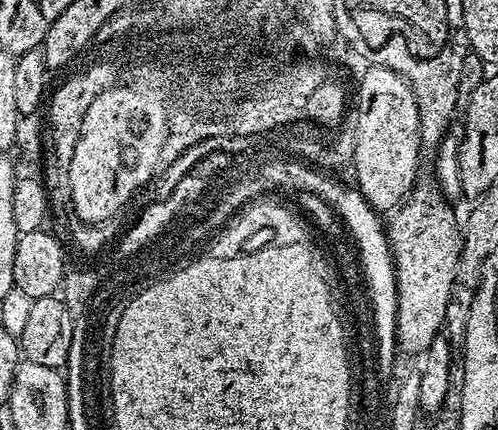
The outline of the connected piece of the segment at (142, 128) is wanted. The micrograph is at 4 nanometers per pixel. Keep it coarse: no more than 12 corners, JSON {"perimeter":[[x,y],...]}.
{"perimeter":[[94,93],[68,166],[71,210],[105,224],[157,174],[161,100]]}

